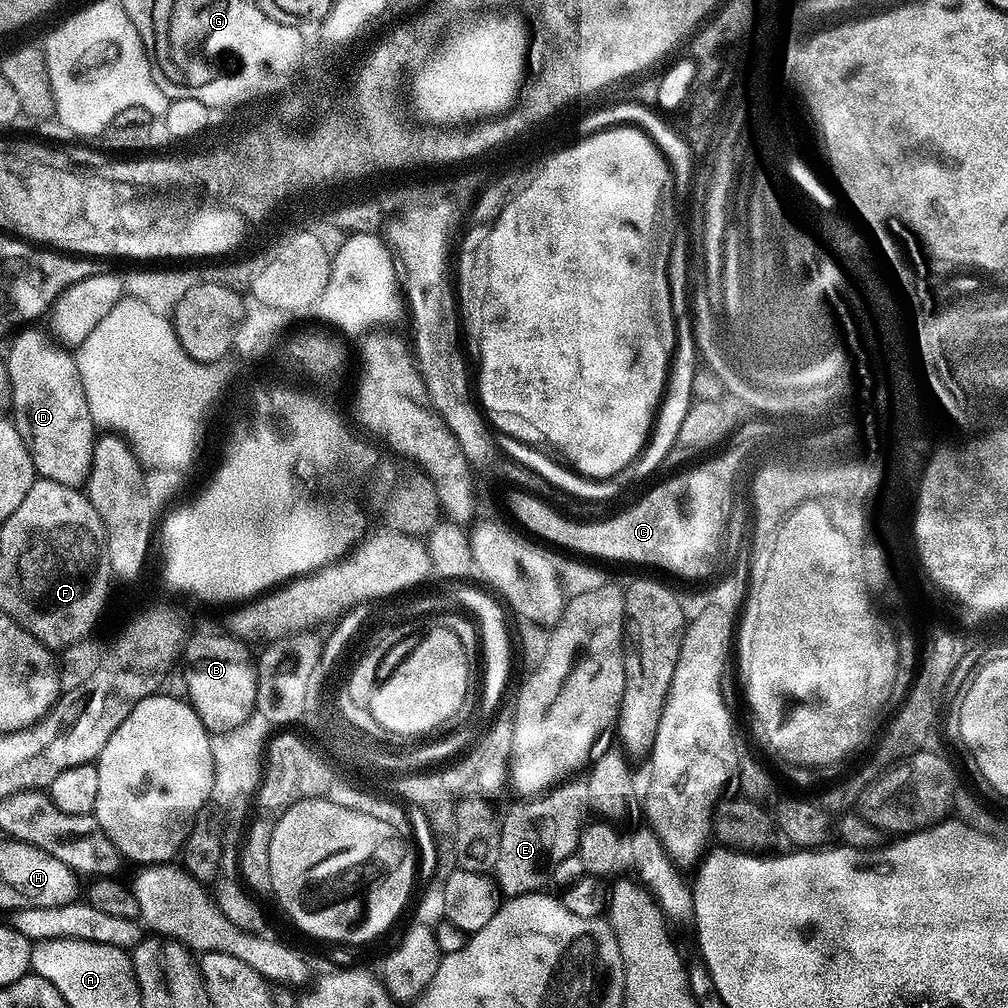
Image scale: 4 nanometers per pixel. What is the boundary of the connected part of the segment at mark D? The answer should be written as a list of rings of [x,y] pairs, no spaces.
[[[32,330],[17,331],[12,349],[6,353],[12,383],[11,419],[28,442],[37,477],[53,480],[71,488],[83,487],[87,485],[92,469],[92,451],[98,439],[98,429],[92,423],[90,409],[86,404],[86,393],[79,378],[75,355],[57,346],[47,335],[44,337],[40,332],[28,331]]]

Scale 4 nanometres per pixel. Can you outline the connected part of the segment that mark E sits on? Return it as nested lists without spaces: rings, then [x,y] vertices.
[[[566,782],[539,798],[516,802],[500,821],[500,849],[494,879],[505,897],[538,892],[566,858],[577,855],[580,835],[594,812],[587,783]]]

